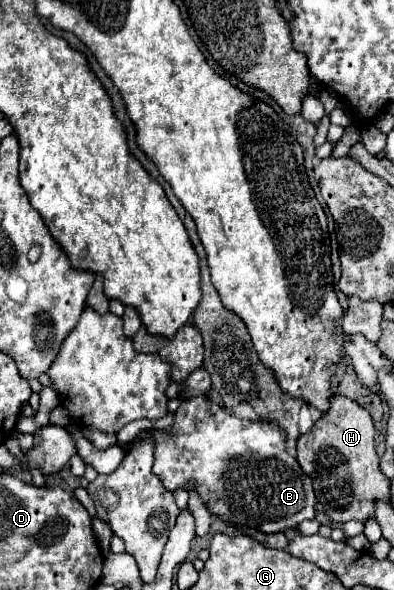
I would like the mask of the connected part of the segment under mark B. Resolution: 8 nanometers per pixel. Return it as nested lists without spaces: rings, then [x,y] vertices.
[[[204,395],[202,397],[194,397],[190,401],[182,401],[178,411],[174,413],[174,423],[166,429],[166,431],[152,431],[152,439],[154,439],[154,475],[162,481],[162,485],[170,491],[176,491],[176,489],[186,489],[186,491],[196,491],[200,495],[200,499],[204,501],[206,509],[212,513],[212,515],[218,515],[218,517],[224,517],[228,525],[232,527],[238,527],[238,529],[244,529],[244,527],[250,527],[250,529],[258,529],[258,531],[264,531],[264,533],[280,533],[280,531],[286,531],[286,529],[292,529],[296,527],[298,523],[302,523],[304,519],[314,519],[314,503],[316,503],[316,495],[314,495],[314,489],[312,489],[312,481],[310,477],[300,469],[298,461],[294,457],[290,457],[284,449],[284,443],[286,443],[286,435],[284,431],[276,425],[276,423],[266,423],[266,421],[242,421],[234,415],[228,415],[224,411],[224,407],[220,407],[218,403],[212,403],[208,401]]]

